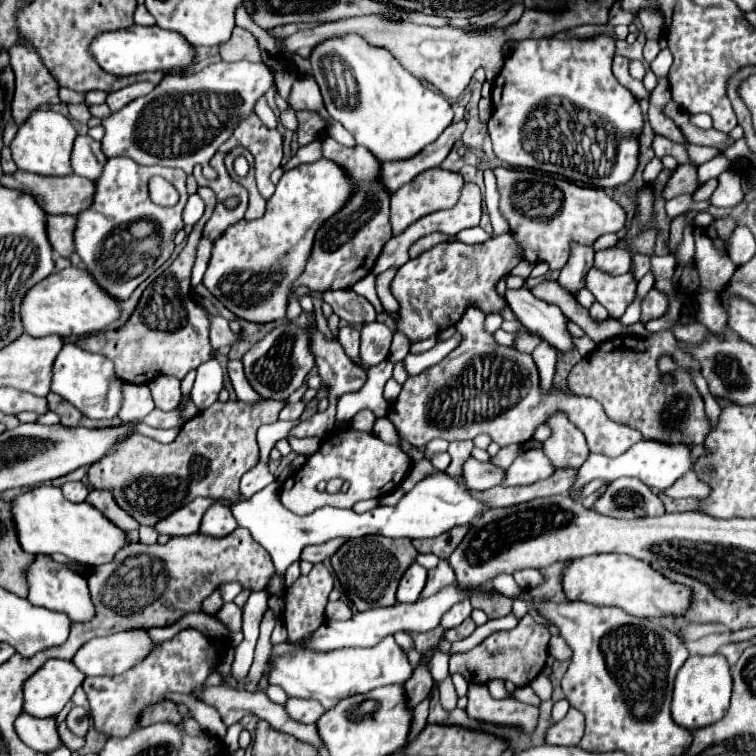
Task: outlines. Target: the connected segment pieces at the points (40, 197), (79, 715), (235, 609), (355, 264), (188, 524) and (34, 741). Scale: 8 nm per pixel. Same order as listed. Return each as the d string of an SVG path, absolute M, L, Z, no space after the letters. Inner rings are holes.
M17 170L15 174L3 174L1 184L33 194L47 214L81 214L89 202L93 202L95 182L81 176L37 176Z
M73 708L67 716L67 726L73 734L85 736L89 730L89 712L85 708Z
M234 602L224 603L222 608L216 613L215 617L219 619L230 630L230 643L237 646L243 640L242 633L242 609Z
M333 138L323 140L323 156L341 164L359 186L351 202L319 228L305 272L295 282L295 286L303 284L309 290L325 292L325 290L351 288L357 280L369 274L383 244L393 234L391 234L391 224L389 224L389 194L377 182L377 172L381 166L377 158L363 146L345 148L337 144Z
M197 498L191 504L185 504L185 508L179 508L177 512L171 512L165 520L159 520L155 524L157 534L167 534L167 536L187 536L199 532L199 522L205 510L211 504L225 504L229 506L229 500L213 500L213 498Z
M21 714L15 722L15 728L19 738L37 752L49 754L63 744L55 718L33 718L29 714Z

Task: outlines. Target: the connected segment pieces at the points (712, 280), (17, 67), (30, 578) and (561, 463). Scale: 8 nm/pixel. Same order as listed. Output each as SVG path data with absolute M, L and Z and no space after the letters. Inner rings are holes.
M701 228L695 230L695 268L705 290L721 292L735 272L735 264L725 252L713 248L713 240L705 236Z
M17 44L9 50L11 68L15 72L15 94L13 94L13 120L17 126L41 106L41 104L59 104L57 94L59 84L43 66L41 58L27 44Z
M39 554L35 558L35 562L27 568L27 582L29 582L29 596L27 600L35 606L45 606L57 612L65 612L71 622L87 622L95 616L95 608L89 596L89 586L87 586L87 578L81 574L75 574L73 570L65 568L63 564L53 562L49 556Z
M555 412L555 416L549 416L547 426L551 428L551 436L543 442L543 450L553 466L579 468L589 456L585 434L569 422L565 412Z

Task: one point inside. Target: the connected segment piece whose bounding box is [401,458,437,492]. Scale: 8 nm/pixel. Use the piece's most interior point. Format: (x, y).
(423, 468)

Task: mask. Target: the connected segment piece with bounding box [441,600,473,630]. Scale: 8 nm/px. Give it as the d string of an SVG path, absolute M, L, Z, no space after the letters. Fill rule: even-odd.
M461 600L461 604L455 604L443 618L441 618L441 626L445 628L445 630L449 630L449 628L453 628L453 626L459 626L465 618L469 618L469 614L471 614L471 604L469 604L469 600Z

